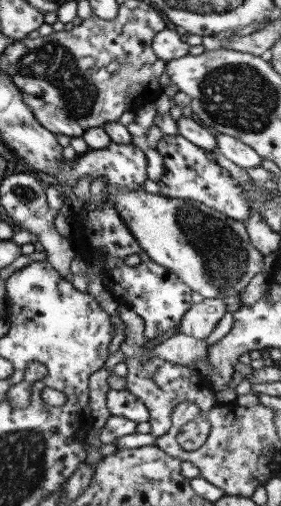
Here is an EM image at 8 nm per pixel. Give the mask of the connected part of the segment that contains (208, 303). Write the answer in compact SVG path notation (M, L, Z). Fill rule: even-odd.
M204 298L200 303L192 304L189 311L182 315L177 331L195 339L206 339L225 313L227 305L222 299Z

